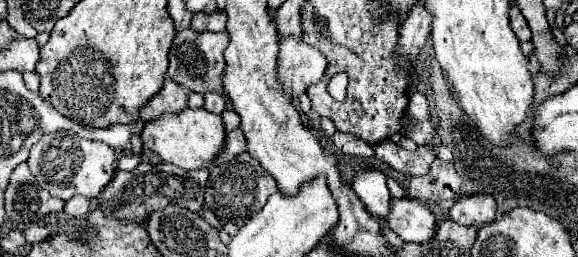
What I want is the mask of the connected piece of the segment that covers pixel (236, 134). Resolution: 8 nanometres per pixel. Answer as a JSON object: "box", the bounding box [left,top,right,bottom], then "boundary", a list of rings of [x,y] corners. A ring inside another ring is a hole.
{"box":[214,128,246,164],"boundary":[[[236,128],[236,130],[232,130],[232,132],[226,136],[224,152],[222,152],[222,156],[218,156],[218,158],[216,158],[216,162],[214,162],[214,164],[222,164],[222,162],[226,162],[226,160],[232,160],[234,156],[242,154],[244,150],[246,150],[246,138],[244,138],[242,130],[240,130],[240,128]]]}

